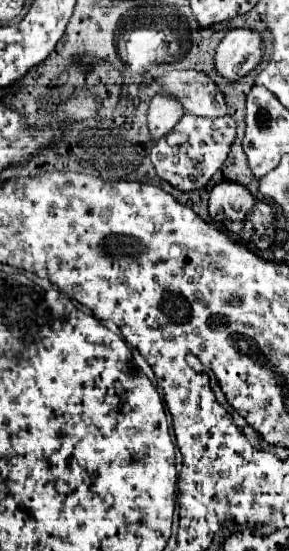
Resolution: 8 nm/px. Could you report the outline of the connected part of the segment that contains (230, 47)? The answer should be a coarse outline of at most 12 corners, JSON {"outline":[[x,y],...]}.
{"outline":[[227,31],[217,71],[237,81],[263,61],[263,37]]}

